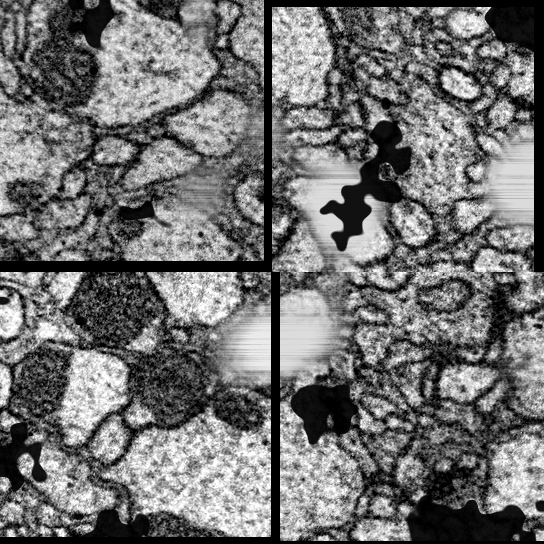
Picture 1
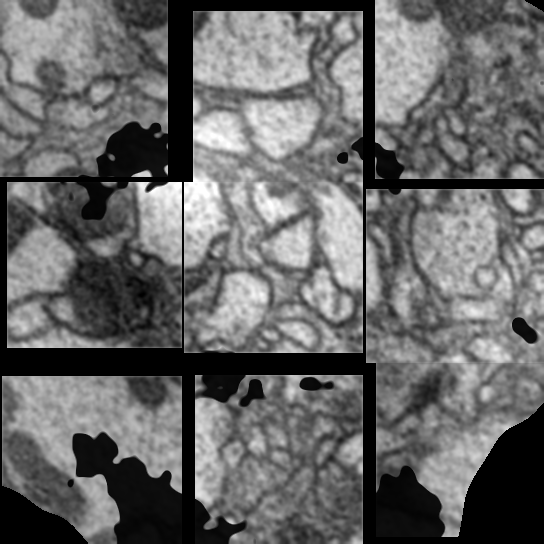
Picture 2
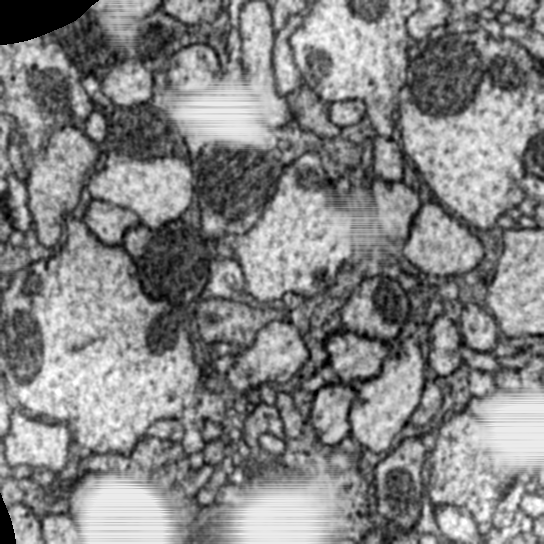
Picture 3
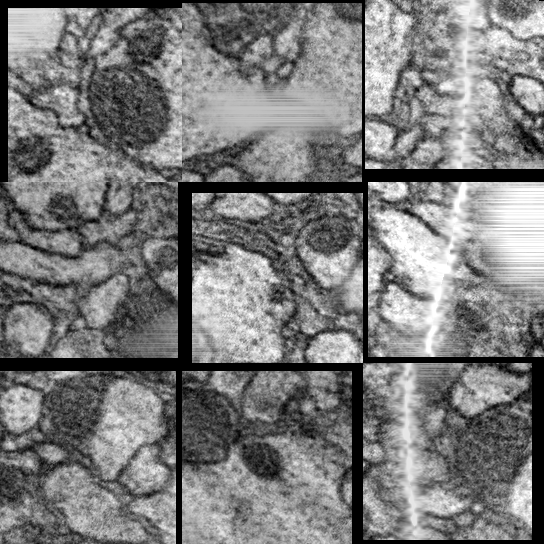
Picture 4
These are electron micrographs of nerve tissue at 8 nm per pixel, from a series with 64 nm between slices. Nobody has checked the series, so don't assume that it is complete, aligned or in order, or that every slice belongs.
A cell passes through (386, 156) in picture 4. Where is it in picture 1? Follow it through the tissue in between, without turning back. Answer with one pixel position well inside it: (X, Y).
(295, 119)

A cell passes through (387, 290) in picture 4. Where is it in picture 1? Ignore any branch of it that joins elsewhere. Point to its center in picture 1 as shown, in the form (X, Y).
(389, 272)

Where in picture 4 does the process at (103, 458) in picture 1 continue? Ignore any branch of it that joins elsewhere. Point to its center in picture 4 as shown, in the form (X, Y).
(145, 476)

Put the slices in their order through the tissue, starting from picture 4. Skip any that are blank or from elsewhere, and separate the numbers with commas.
4, 3, 2, 1

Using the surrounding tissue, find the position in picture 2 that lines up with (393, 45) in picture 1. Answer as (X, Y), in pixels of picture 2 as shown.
(484, 114)

